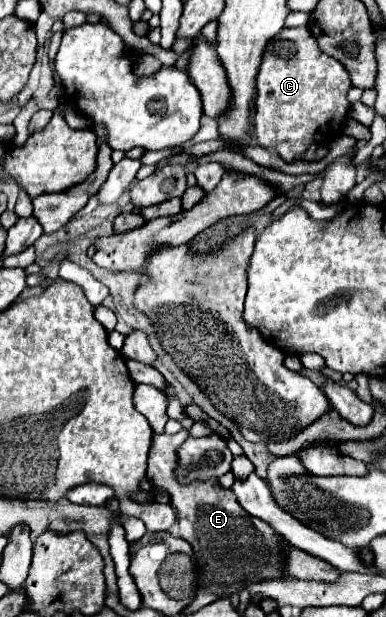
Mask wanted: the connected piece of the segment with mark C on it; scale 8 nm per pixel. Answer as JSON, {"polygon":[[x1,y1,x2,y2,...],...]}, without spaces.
{"polygon":[[308,26,284,28,274,42,266,46,256,86,256,144,274,148,284,162,294,162,312,144,328,144,328,138,342,134,342,124,350,108,346,98,352,86,350,74,336,58,320,50]]}

